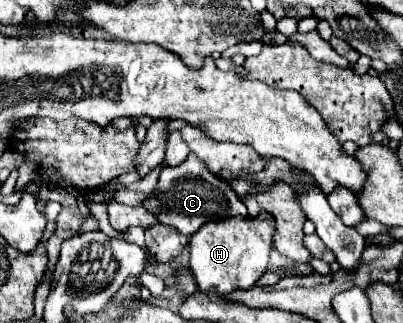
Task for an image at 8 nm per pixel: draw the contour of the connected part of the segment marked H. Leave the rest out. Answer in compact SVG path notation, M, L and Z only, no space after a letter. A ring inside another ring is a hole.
M261 211L257 219L229 217L207 221L189 239L191 261L189 267L195 275L199 291L203 293L231 293L233 289L251 289L263 275L269 261L269 249L273 245L275 219L271 213Z

